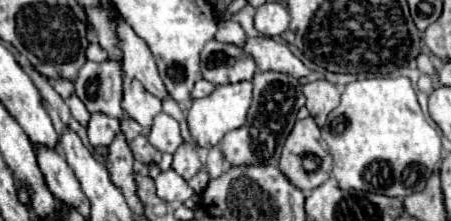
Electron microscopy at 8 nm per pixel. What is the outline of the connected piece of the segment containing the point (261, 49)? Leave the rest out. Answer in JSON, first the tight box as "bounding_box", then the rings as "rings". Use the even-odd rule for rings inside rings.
{"bounding_box":[241,36,309,78],"rings":[[[269,36],[247,38],[247,42],[241,48],[255,60],[255,64],[261,72],[275,70],[275,72],[289,74],[293,78],[301,78],[301,76],[309,74],[307,66],[299,58],[293,56],[293,52],[287,48],[287,44],[275,42]]]}

